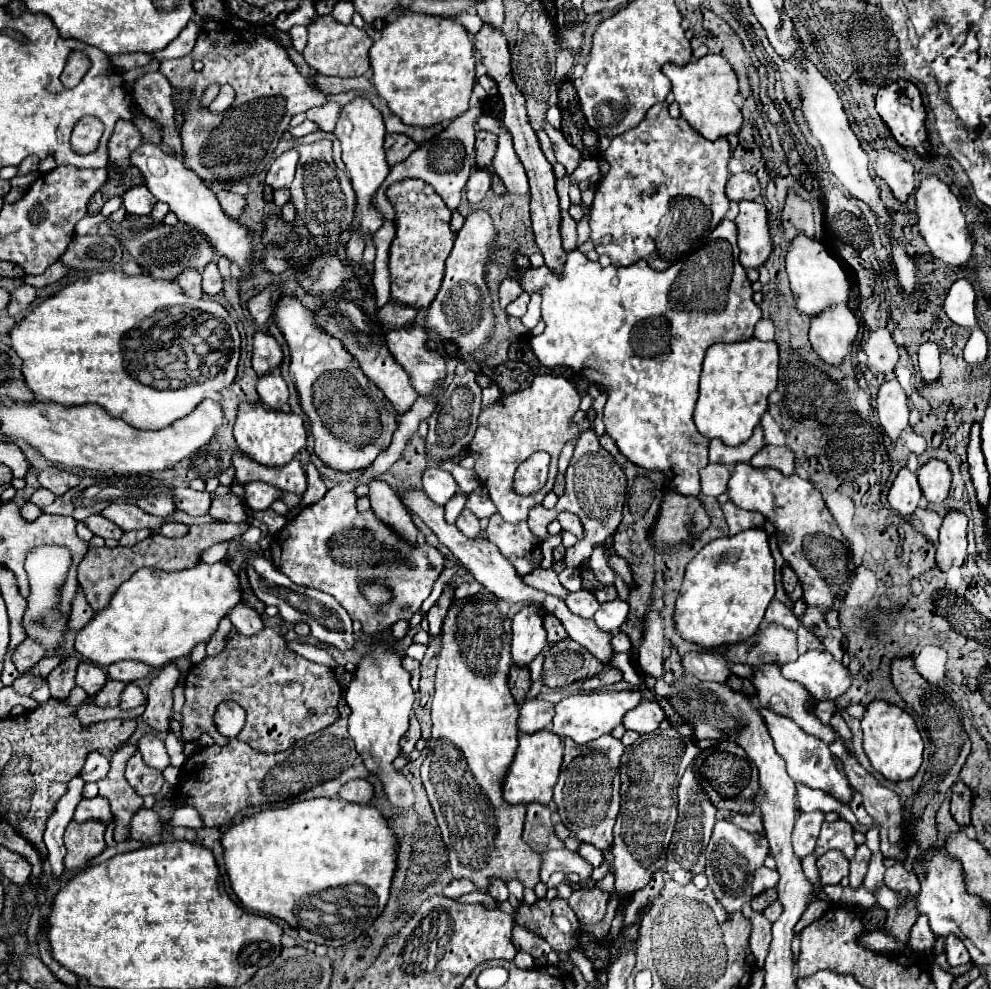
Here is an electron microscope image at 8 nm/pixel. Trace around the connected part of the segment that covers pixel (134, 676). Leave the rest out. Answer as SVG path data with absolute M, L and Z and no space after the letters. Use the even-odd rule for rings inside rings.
M119 661L119 663L109 665L105 673L109 679L123 681L123 683L135 683L135 681L145 679L151 673L151 667L141 661Z

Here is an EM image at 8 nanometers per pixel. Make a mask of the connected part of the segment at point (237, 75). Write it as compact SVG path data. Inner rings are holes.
M217 29L217 31L199 31L195 49L181 57L161 63L161 73L171 81L175 89L187 89L191 99L185 107L183 121L183 163L195 171L203 181L209 183L237 183L261 173L273 161L273 153L281 135L289 129L293 115L309 111L313 107L325 105L329 101L339 103L341 107L355 97L369 99L377 109L387 117L389 133L409 135L417 143L425 143L439 135L449 121L433 127L407 127L391 111L385 101L375 93L365 91L347 91L337 95L325 95L323 91L309 85L291 63L287 51L267 35L241 31L241 29ZM209 85L231 85L235 89L235 103L225 113L211 113L209 107L201 105L201 97Z

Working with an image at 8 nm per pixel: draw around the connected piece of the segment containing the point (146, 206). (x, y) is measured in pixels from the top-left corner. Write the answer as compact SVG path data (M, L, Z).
M145 185L131 187L123 195L123 205L125 205L127 213L131 213L131 215L149 215L155 203L157 203L157 199L149 193L149 189Z

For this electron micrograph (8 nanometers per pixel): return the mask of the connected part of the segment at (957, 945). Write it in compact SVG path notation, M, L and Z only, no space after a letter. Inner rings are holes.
M949 935L945 939L945 951L947 951L947 959L949 959L949 965L951 967L957 967L957 965L965 965L971 961L965 945L961 943L961 939L957 939L955 935Z

